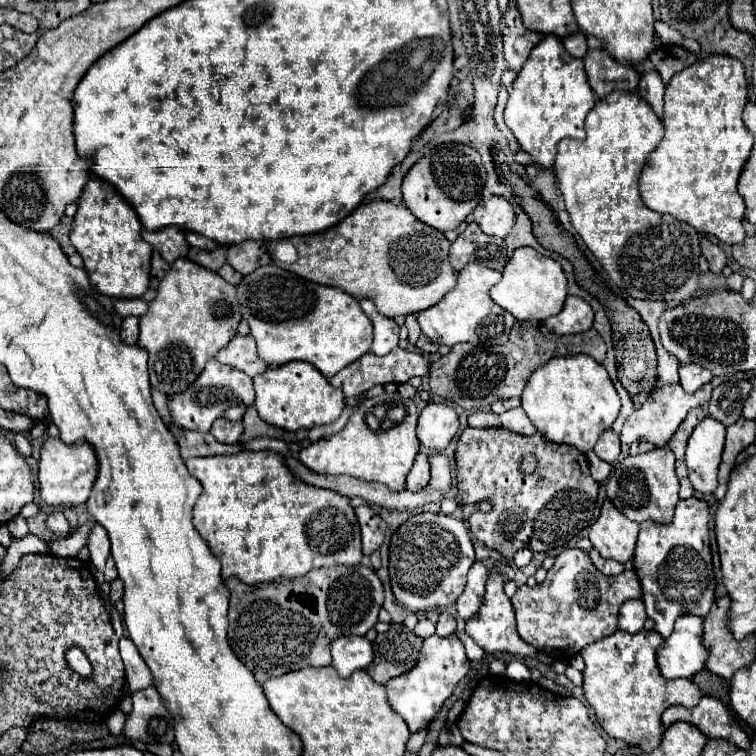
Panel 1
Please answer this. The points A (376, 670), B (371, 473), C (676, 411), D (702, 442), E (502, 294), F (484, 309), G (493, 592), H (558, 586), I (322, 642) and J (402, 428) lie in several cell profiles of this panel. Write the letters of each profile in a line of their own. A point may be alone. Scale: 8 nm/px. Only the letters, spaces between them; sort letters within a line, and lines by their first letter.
A
B J
C
D
E
F
G
H
I

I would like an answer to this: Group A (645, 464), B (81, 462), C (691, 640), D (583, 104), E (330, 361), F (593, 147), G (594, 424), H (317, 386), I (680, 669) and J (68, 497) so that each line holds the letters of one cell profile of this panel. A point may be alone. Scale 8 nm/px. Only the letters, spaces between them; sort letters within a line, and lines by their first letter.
A
B J
C I
D
E
F
G
H

